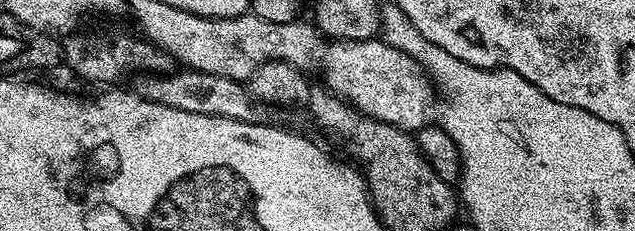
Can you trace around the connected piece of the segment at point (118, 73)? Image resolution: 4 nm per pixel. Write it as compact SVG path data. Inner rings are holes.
M112 32L109 36L78 35L80 34L69 35L63 41L62 60L84 80L93 80L96 84L104 84L100 86L116 86L119 85L116 84L119 80L126 79L131 72L168 74L173 71L174 64L168 53L163 52L154 44L149 44L139 35L127 36L124 32Z

